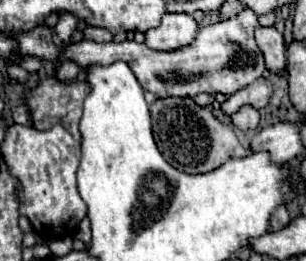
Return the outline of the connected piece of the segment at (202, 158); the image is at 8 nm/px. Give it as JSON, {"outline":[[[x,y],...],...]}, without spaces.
{"outline":[[[191,97],[157,99],[151,107],[153,137],[169,165],[185,173],[209,173],[221,167],[231,157],[245,157],[247,151],[239,143],[231,127],[223,125],[207,107],[199,107]]]}

